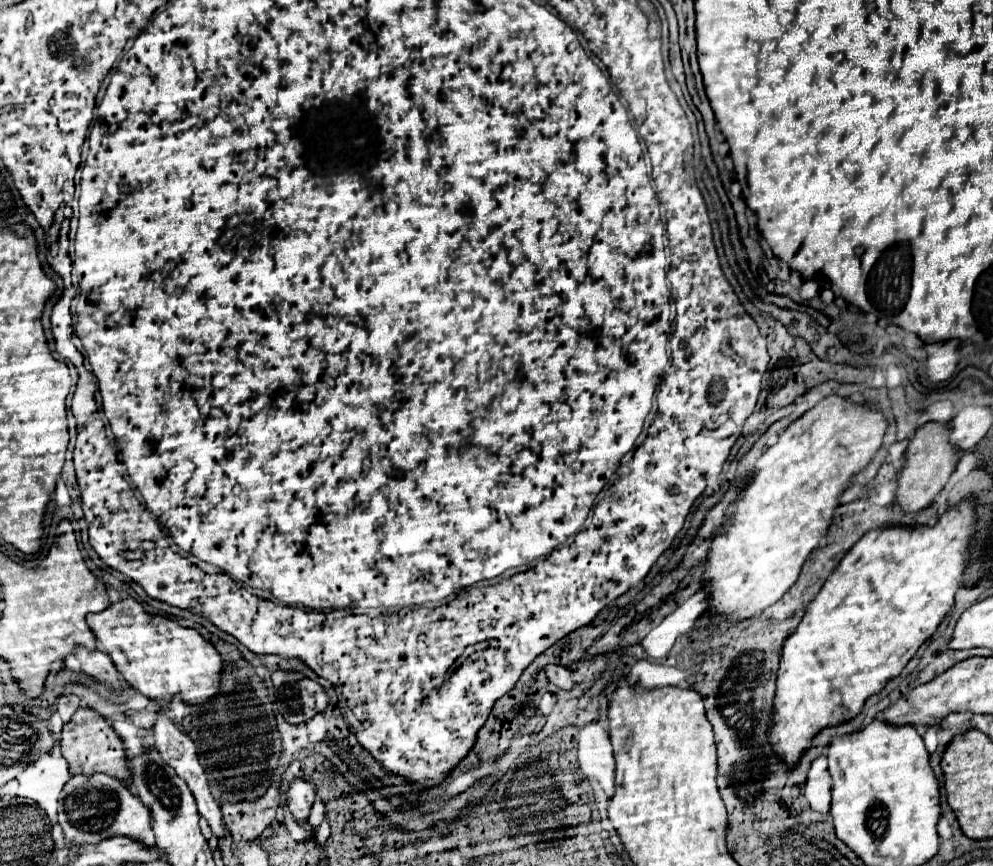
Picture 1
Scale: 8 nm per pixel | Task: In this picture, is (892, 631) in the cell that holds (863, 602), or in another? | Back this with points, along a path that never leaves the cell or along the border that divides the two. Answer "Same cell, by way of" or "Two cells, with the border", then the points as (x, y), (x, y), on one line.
Same cell, by way of (873, 624)

